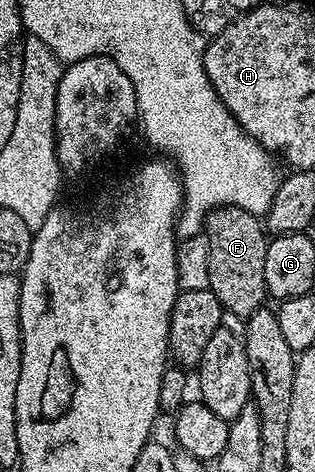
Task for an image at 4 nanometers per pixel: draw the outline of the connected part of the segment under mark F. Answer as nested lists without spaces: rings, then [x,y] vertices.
[[[219,206],[205,217],[203,237],[209,246],[208,289],[215,292],[228,313],[230,310],[240,320],[248,320],[267,302],[263,264],[267,260],[269,242],[262,219],[238,206]]]

